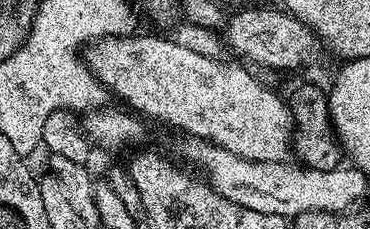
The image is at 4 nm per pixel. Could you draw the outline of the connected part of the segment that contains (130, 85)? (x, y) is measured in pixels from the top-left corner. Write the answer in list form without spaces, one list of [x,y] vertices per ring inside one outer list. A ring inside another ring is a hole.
[[[107,35],[105,39],[95,39],[85,48],[84,58],[91,73],[105,85],[111,96],[119,95],[125,106],[139,116],[159,119],[178,131],[186,131],[187,136],[206,139],[224,149],[252,161],[280,163],[292,151],[292,124],[285,98],[269,91],[245,66],[221,63],[210,55],[201,55],[174,39],[161,39],[158,35]]]

